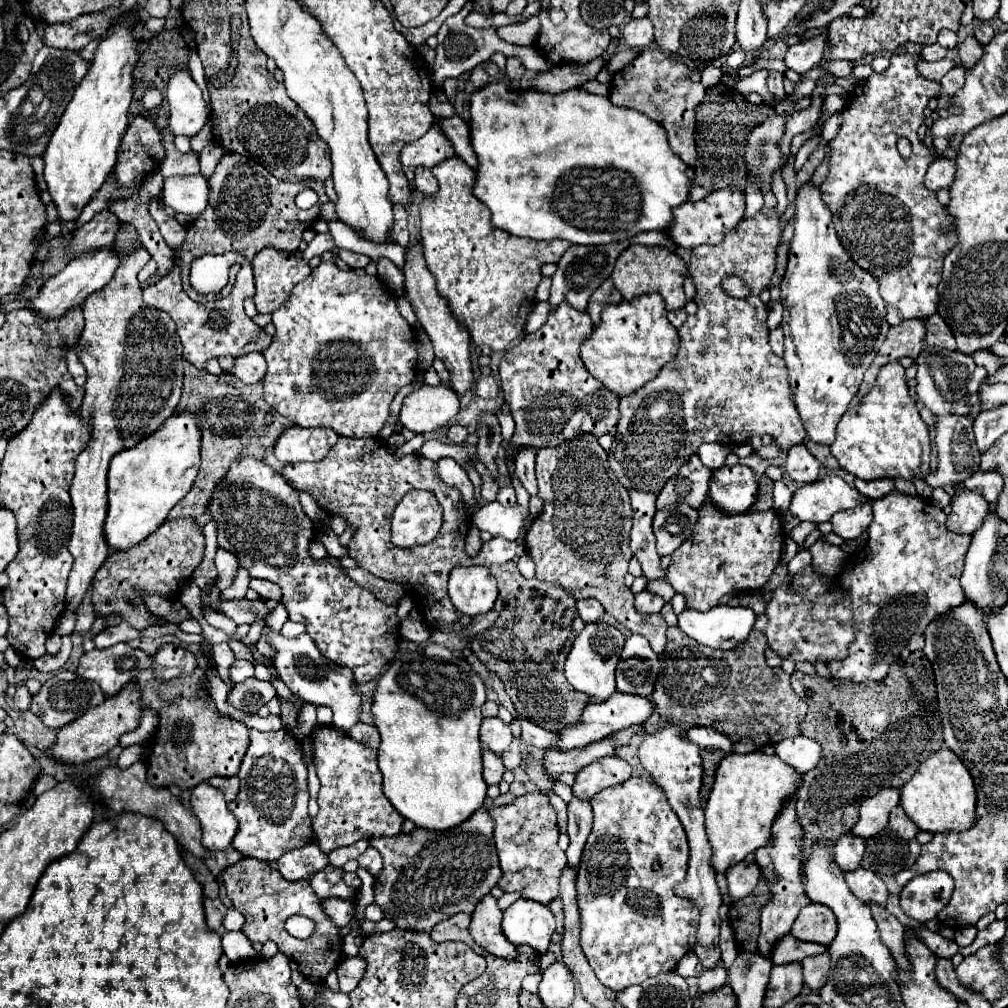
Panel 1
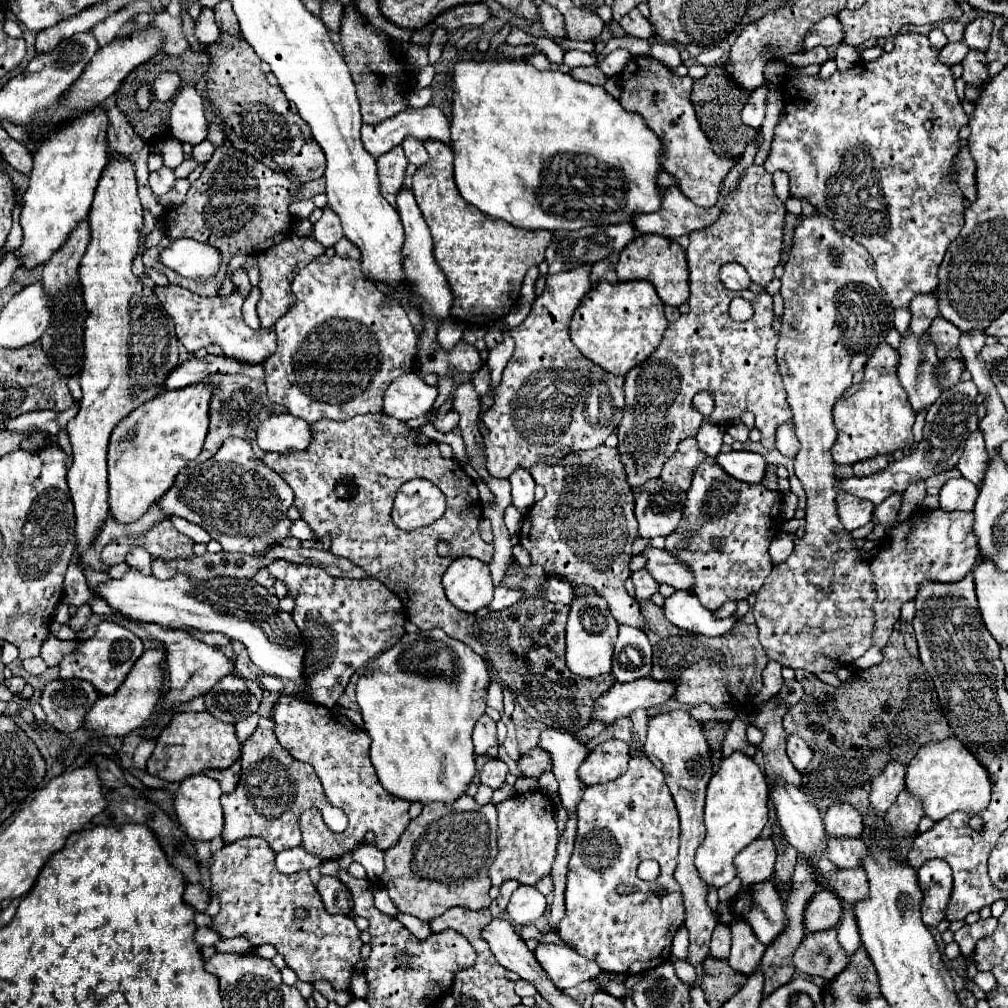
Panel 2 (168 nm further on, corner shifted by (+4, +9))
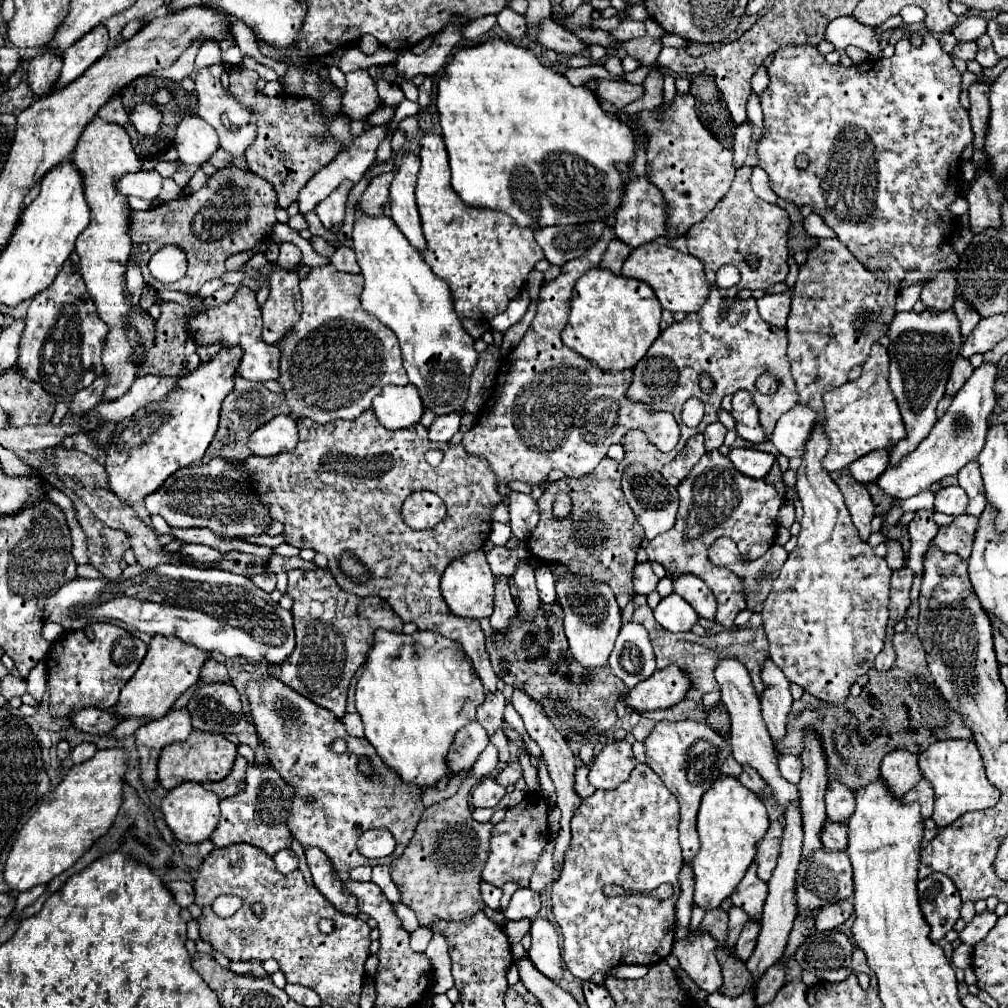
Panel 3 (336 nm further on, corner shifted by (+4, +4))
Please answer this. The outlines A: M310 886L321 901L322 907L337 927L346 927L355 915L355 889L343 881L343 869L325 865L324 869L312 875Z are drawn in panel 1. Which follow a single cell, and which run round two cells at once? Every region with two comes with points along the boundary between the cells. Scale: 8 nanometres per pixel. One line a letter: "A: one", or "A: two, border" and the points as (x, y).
A: two, border (352, 901), (344, 898), (330, 897), (325, 898), (321, 902)

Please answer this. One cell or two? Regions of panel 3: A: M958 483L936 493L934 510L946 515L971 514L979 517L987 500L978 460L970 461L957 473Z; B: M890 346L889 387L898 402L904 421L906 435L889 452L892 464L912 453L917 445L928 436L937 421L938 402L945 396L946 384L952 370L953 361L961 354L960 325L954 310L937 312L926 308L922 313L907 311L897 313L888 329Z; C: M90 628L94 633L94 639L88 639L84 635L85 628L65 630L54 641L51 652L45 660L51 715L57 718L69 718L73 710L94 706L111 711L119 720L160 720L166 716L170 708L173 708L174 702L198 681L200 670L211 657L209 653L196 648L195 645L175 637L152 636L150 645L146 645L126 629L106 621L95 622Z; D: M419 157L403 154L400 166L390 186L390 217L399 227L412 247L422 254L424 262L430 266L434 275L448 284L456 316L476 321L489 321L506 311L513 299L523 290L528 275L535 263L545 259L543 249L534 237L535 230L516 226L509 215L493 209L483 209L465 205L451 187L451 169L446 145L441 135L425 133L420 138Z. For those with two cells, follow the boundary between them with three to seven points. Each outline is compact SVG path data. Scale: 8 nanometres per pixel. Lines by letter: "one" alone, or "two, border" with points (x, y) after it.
A: two, border (957, 484), (967, 495), (968, 501), (965, 513)
B: one
C: two, border (147, 645), (141, 662), (120, 689), (117, 700), (110, 710)
D: two, border (419, 157), (419, 168), (414, 189), (421, 231), (426, 241), (426, 249), (423, 254)

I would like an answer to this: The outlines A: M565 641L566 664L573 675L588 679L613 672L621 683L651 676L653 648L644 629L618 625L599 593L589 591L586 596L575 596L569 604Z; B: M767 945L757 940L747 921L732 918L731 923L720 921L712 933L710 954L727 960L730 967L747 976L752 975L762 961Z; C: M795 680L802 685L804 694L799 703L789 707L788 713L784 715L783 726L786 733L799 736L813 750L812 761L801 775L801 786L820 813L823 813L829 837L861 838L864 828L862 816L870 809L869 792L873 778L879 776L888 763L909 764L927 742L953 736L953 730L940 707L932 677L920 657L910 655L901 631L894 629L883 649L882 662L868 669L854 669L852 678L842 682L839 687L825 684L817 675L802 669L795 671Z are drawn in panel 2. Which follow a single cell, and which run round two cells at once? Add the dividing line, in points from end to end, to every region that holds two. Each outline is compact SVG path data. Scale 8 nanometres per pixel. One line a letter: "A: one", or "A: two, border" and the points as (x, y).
A: two, border (619, 625), (610, 662), (611, 671)
B: two, border (729, 923), (730, 950), (727, 959)
C: two, border (823, 813), (837, 801), (845, 799), (861, 816)

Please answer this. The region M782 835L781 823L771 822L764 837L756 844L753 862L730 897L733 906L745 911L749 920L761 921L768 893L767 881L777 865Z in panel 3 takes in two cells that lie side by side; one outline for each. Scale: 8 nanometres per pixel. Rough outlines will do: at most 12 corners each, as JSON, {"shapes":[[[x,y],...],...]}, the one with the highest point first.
{"shapes":[[[773,821],[756,844],[757,877],[767,882],[777,865],[783,826]],[[752,862],[732,892],[734,907],[761,921],[767,882]]]}

